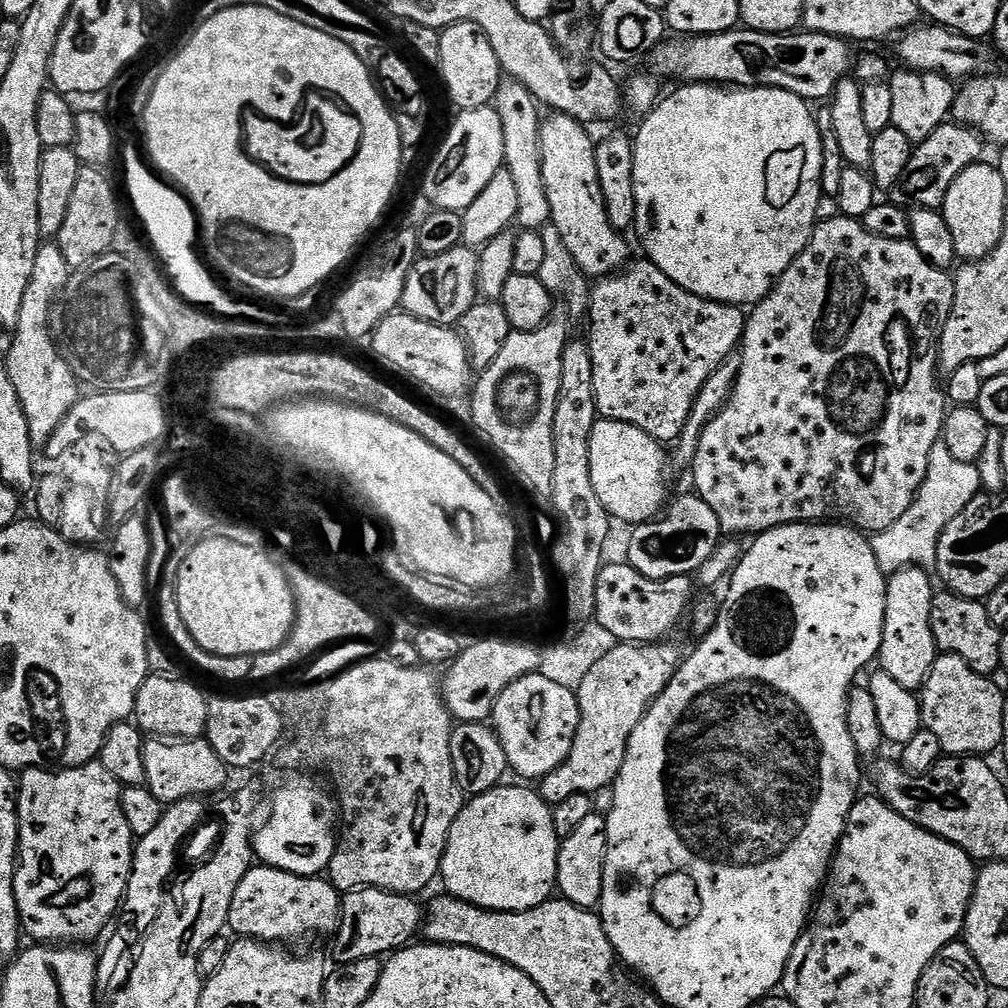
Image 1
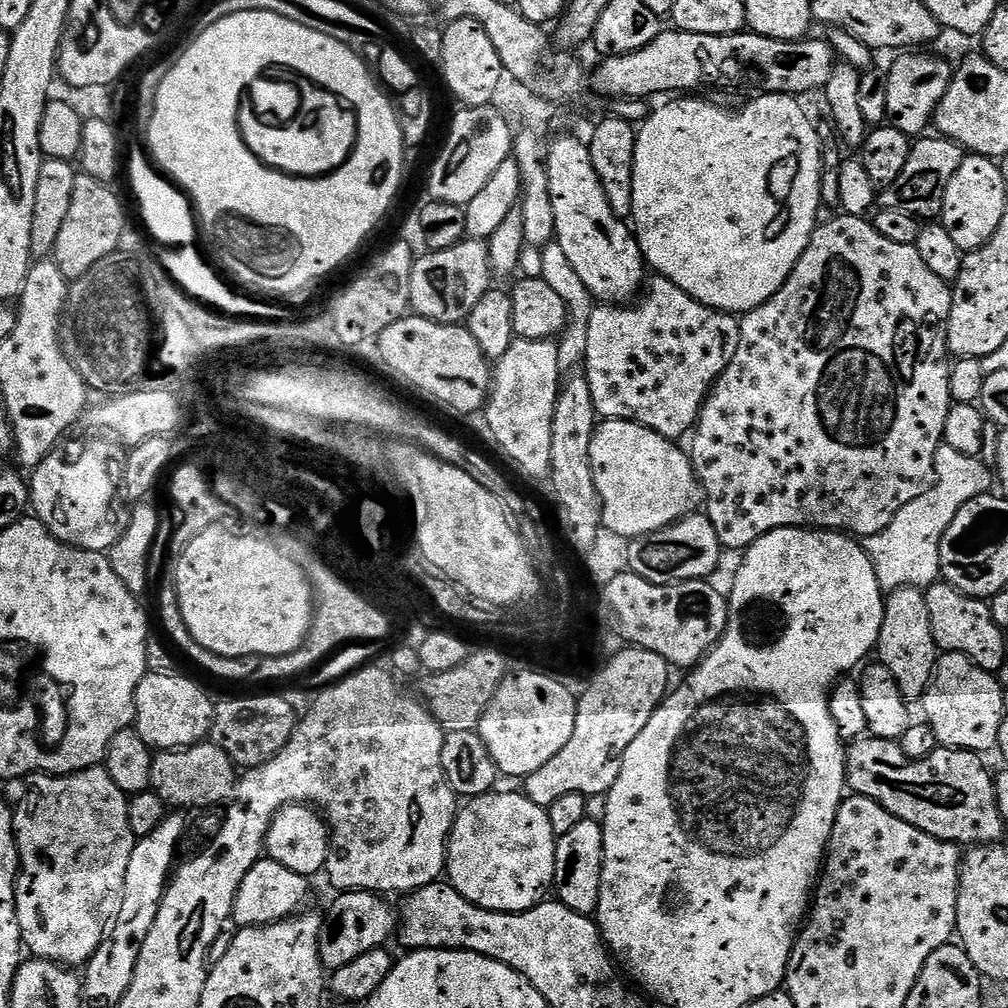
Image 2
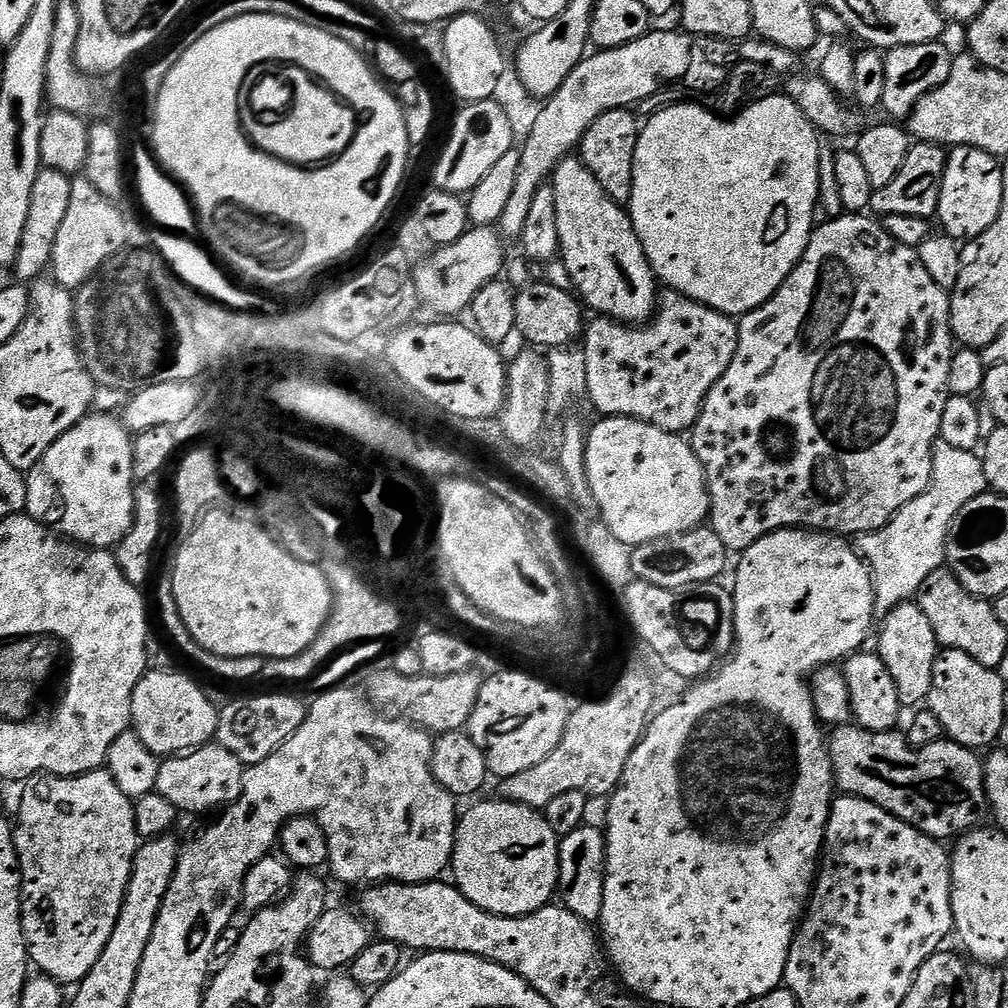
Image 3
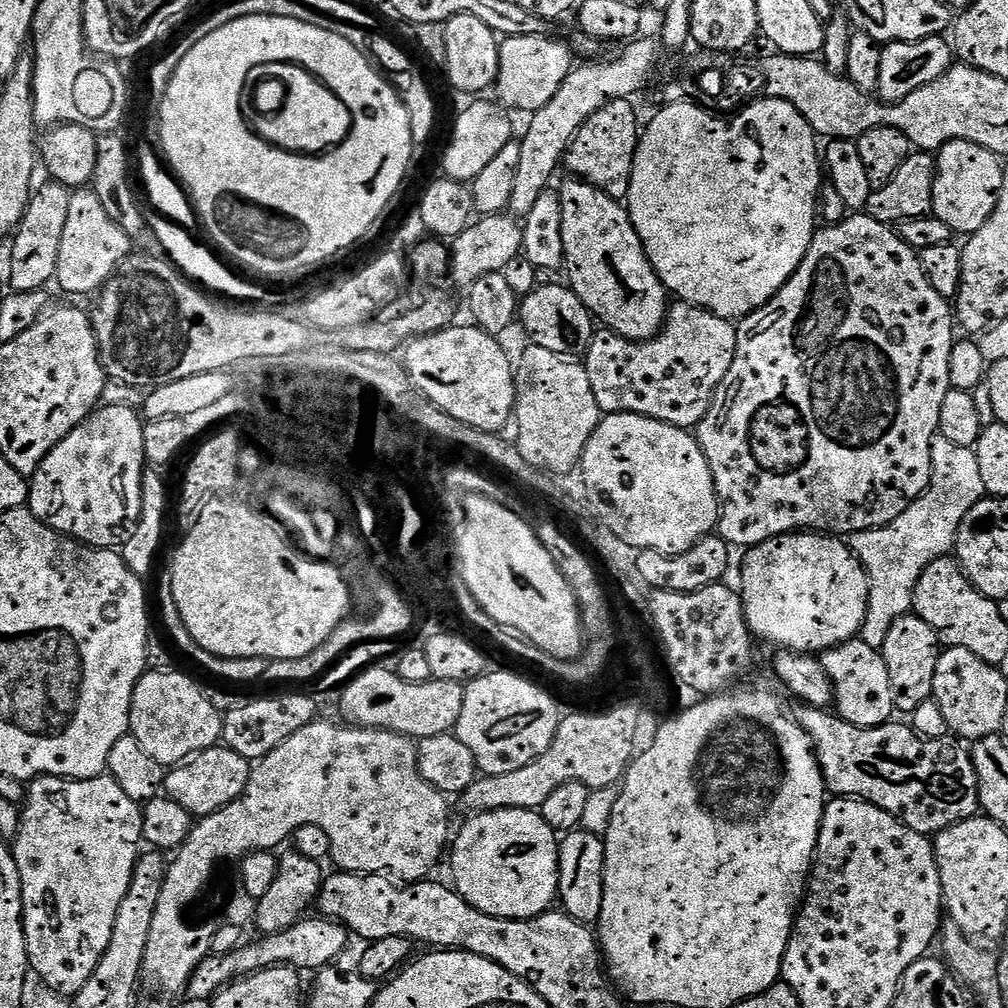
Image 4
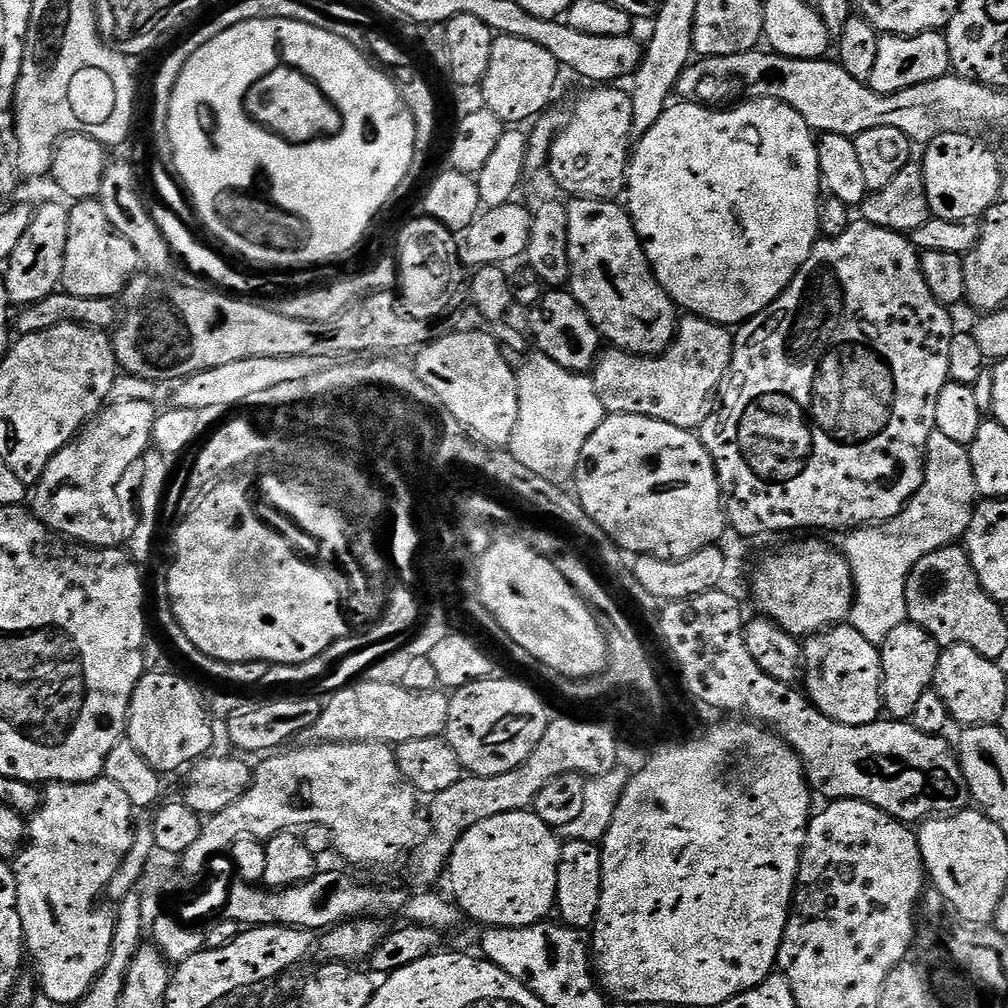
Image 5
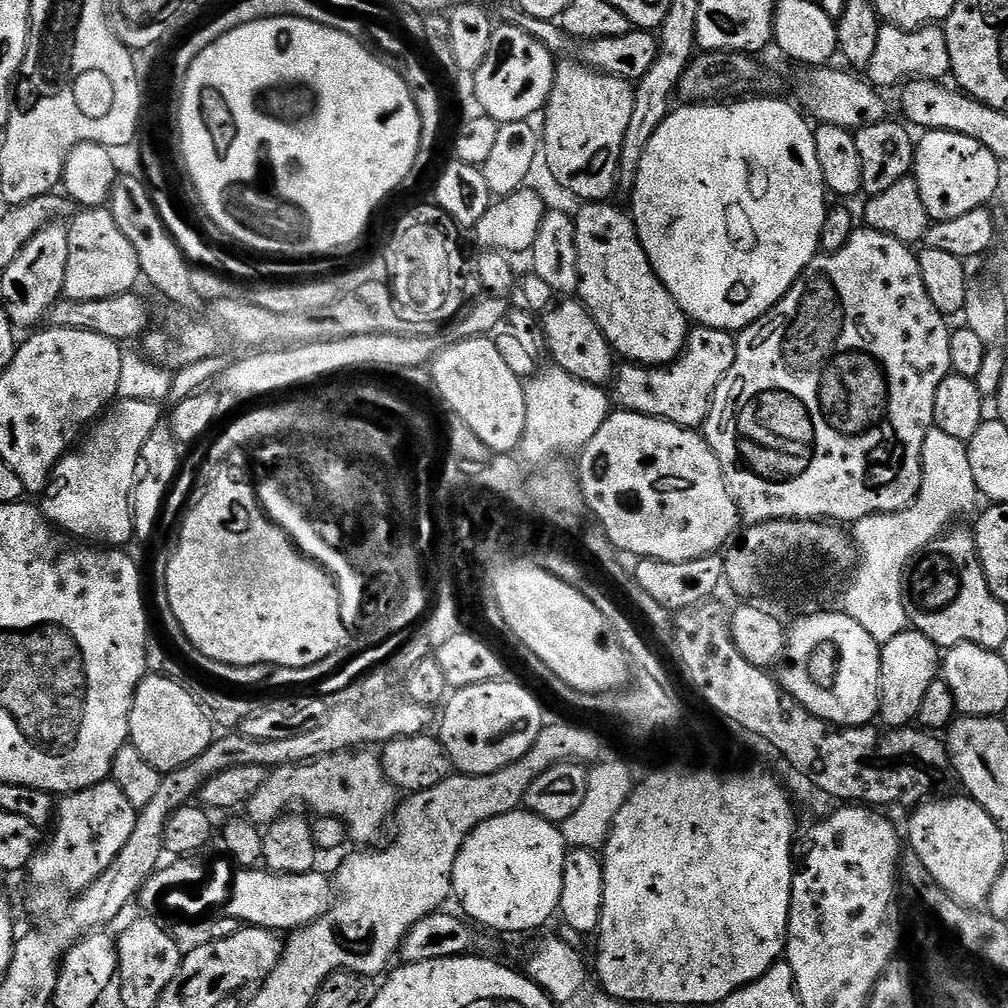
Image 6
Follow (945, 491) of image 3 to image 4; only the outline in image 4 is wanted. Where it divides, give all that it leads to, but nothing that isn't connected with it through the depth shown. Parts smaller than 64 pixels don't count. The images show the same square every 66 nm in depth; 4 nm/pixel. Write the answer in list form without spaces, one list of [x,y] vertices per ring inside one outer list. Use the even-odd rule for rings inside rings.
[[[937,434],[930,446],[930,462],[932,473],[928,489],[894,522],[890,522],[885,528],[871,528],[865,532],[854,532],[850,536],[850,547],[854,555],[859,558],[860,565],[868,576],[868,613],[864,624],[860,627],[859,639],[866,642],[866,646],[877,650],[883,649],[886,642],[886,634],[890,634],[890,626],[898,622],[898,618],[909,615],[913,611],[912,599],[916,593],[918,578],[922,578],[922,570],[930,566],[938,558],[949,555],[956,547],[956,535],[970,510],[976,503],[985,499],[986,493],[982,486],[982,473],[978,466],[975,448],[958,446]]]

